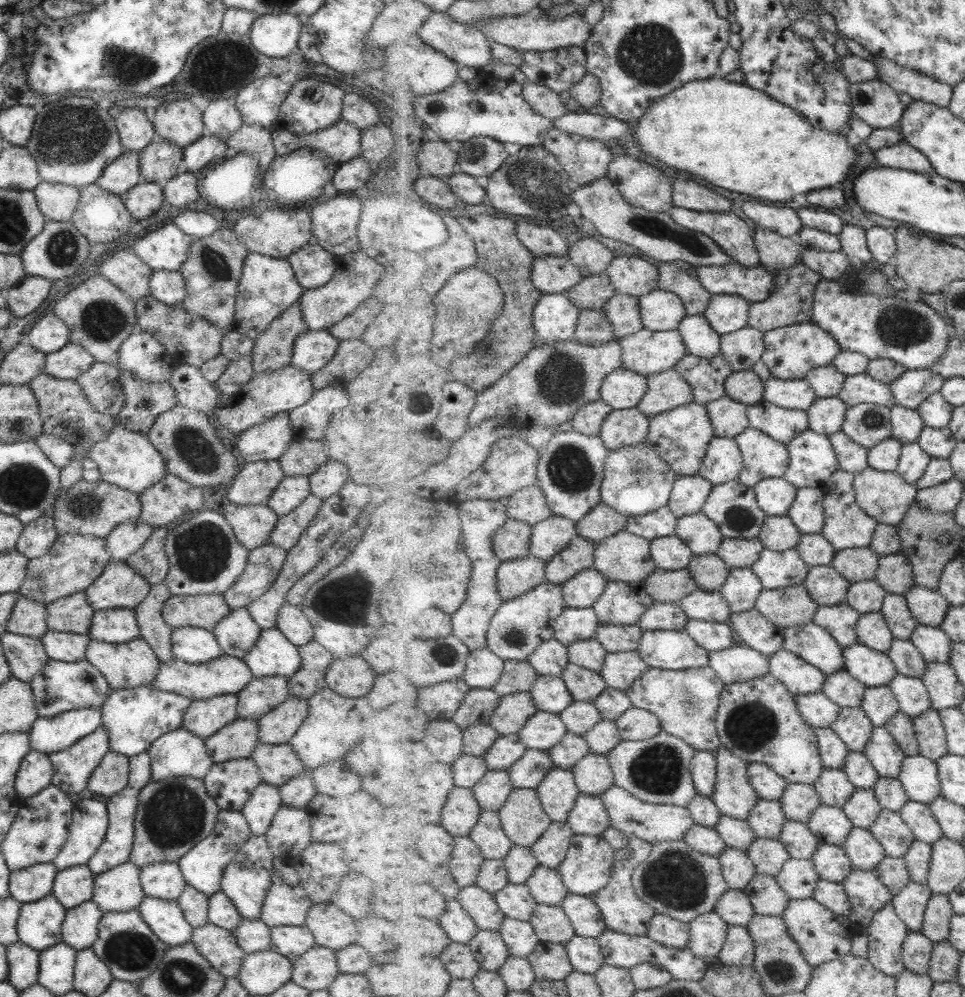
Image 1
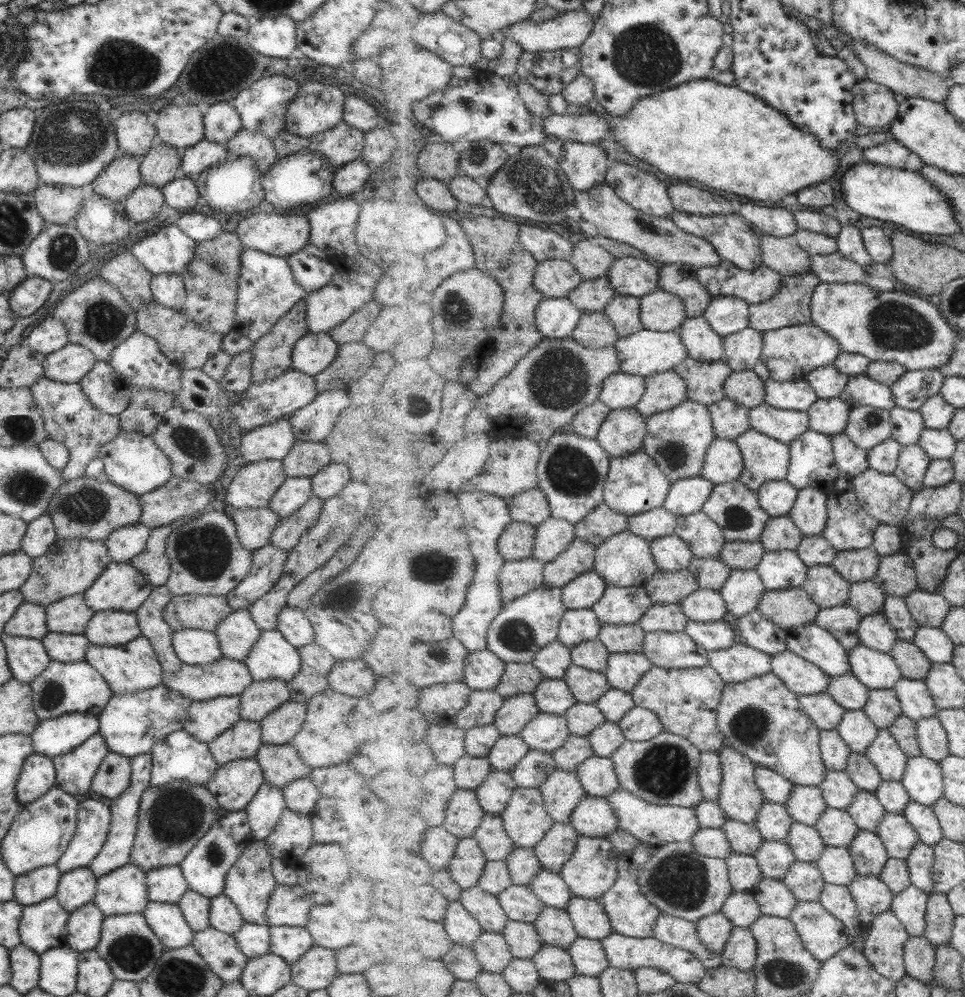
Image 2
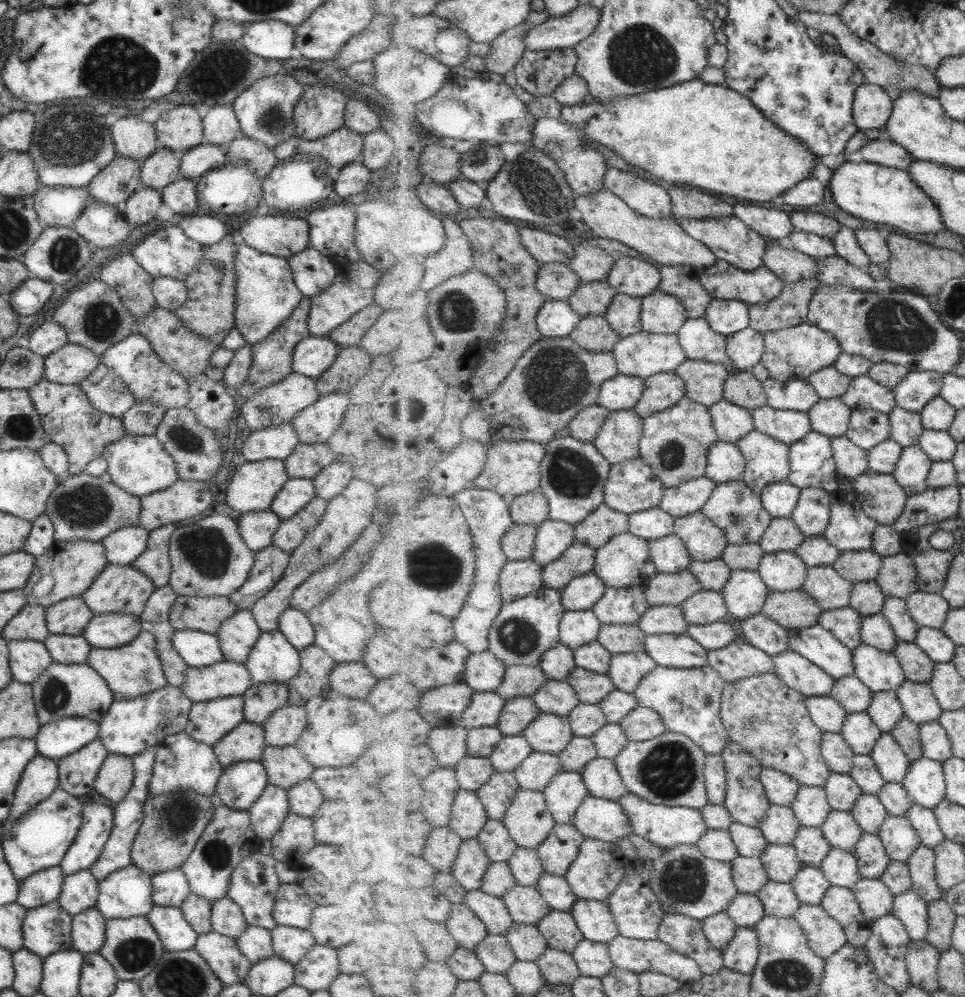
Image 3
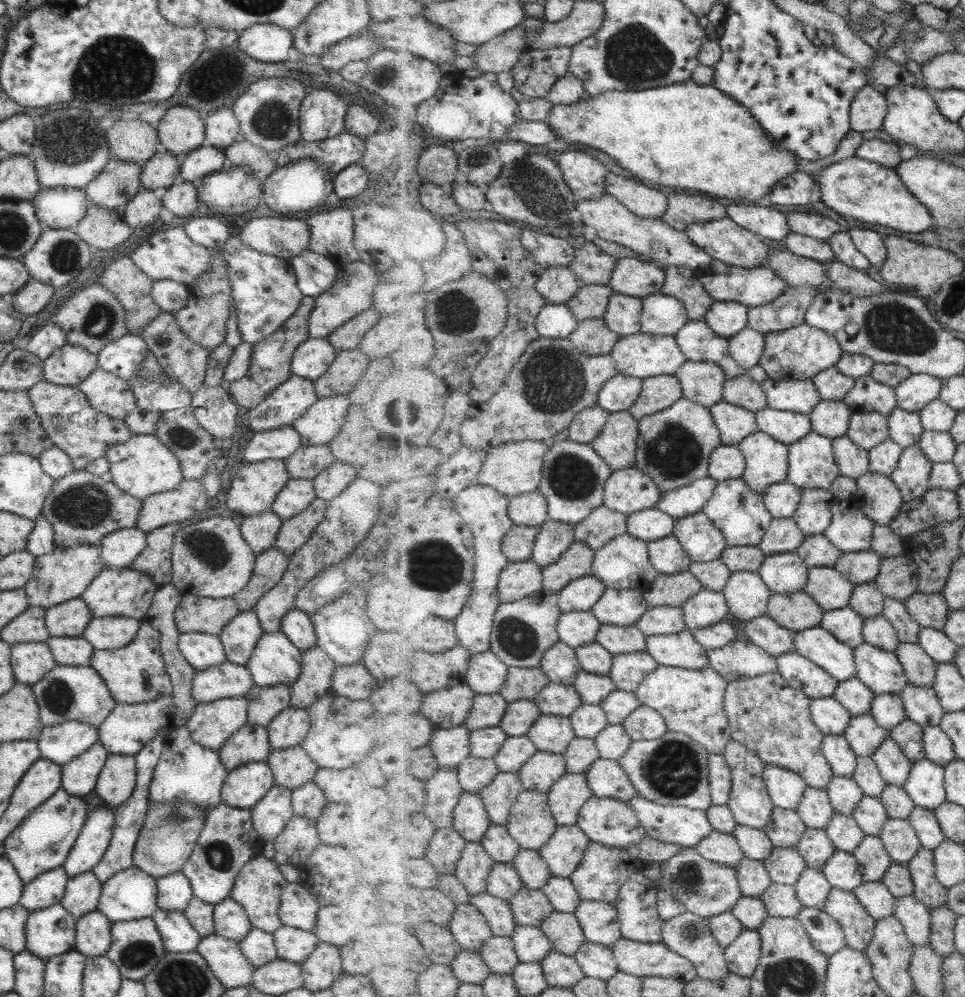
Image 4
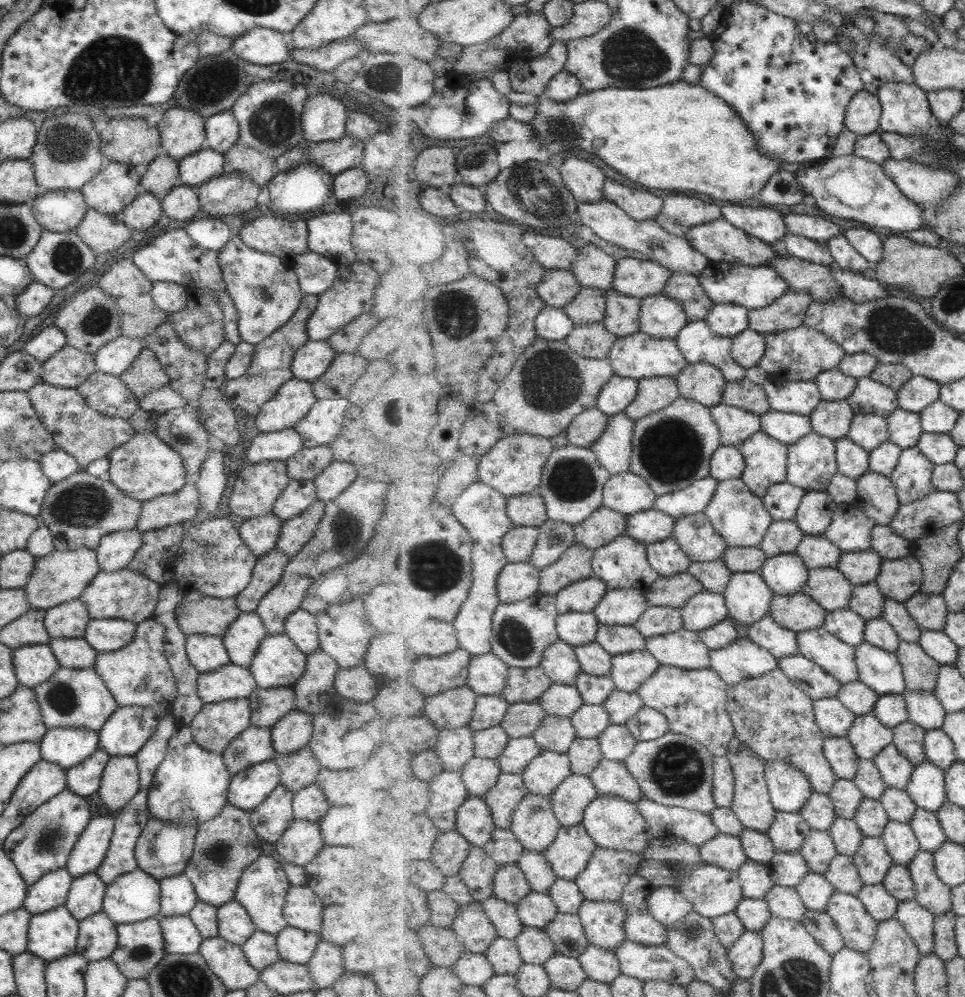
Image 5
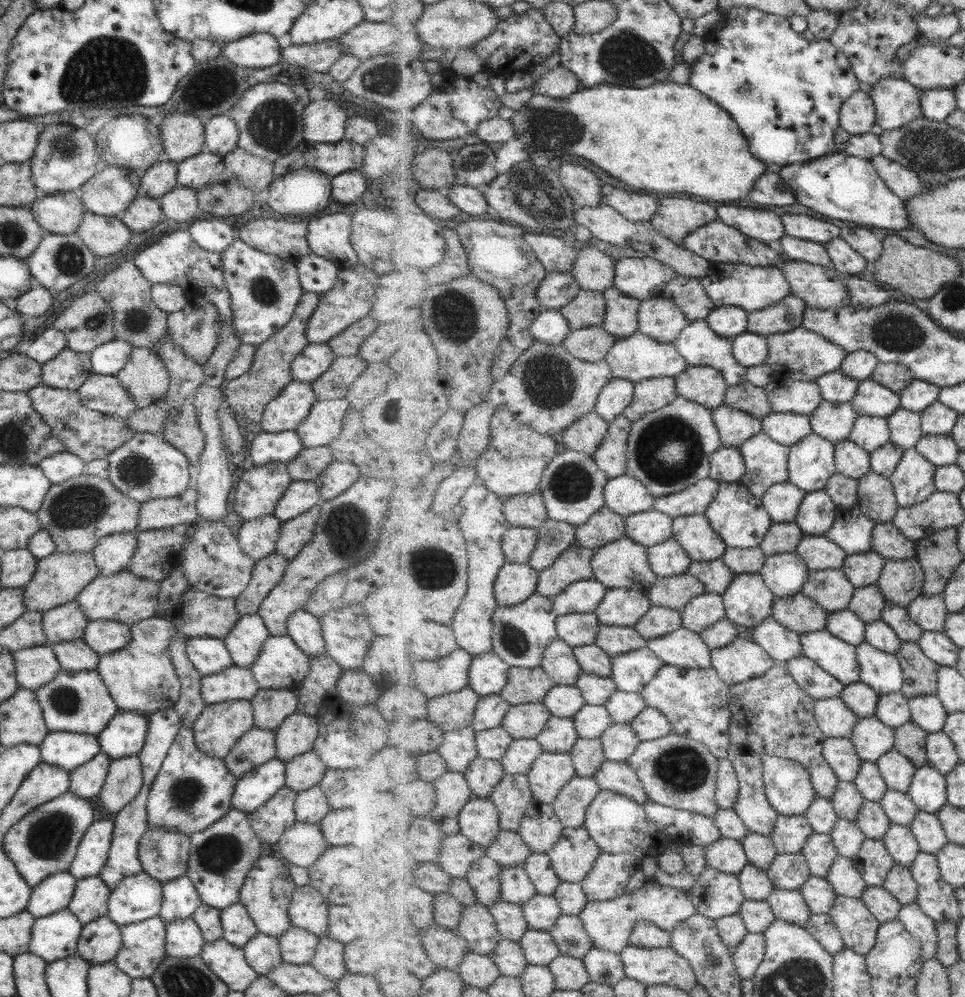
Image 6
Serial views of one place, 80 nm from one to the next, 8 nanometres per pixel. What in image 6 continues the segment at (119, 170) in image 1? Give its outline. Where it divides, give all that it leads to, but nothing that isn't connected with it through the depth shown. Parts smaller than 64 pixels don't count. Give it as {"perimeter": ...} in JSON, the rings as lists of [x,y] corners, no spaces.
{"perimeter":[[[107,165],[90,176],[76,192],[91,214],[114,217],[123,214],[135,199],[139,181],[134,170]]]}

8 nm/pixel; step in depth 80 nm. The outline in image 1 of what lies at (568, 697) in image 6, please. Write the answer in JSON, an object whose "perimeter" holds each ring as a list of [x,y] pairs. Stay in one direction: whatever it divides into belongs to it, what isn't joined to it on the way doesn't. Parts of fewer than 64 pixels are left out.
{"perimeter":[[[539,675],[530,690],[539,711],[559,715],[573,704],[574,698],[568,685],[559,676]]]}

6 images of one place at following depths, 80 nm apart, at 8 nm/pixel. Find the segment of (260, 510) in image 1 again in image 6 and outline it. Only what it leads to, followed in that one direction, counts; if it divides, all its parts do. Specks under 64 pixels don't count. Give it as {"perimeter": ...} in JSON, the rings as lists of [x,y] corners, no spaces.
{"perimeter":[[[272,515],[243,522],[236,538],[241,552],[255,563],[273,553],[276,549],[275,542],[279,538],[280,523]]]}

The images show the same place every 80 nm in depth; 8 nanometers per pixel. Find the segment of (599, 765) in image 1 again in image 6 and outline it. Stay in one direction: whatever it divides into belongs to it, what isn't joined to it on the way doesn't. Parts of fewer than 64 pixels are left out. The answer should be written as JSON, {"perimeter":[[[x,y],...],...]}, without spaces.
{"perimeter":[[[606,759],[594,779],[600,784],[602,790],[621,793],[639,804],[643,805],[650,800],[636,770],[626,761],[615,762]]]}

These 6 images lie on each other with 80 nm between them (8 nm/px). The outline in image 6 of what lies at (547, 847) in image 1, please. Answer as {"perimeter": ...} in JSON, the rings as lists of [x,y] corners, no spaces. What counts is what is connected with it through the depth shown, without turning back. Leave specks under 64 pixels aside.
{"perimeter":[[[584,826],[564,827],[559,842],[547,854],[557,876],[562,881],[577,884],[583,882],[593,870],[601,851]]]}

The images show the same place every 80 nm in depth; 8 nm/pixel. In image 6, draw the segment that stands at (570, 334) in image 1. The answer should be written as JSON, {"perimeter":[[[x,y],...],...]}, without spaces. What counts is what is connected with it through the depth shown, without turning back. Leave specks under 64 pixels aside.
{"perimeter":[[[547,309],[532,324],[532,335],[536,341],[547,344],[562,344],[572,329],[560,309]]]}

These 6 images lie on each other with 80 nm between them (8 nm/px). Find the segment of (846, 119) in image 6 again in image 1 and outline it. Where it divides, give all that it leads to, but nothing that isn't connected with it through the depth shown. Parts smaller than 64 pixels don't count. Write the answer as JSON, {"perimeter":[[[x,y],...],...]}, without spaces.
{"perimeter":[[[881,80],[851,84],[854,113],[874,128],[893,128],[900,124],[906,109],[899,93]]]}

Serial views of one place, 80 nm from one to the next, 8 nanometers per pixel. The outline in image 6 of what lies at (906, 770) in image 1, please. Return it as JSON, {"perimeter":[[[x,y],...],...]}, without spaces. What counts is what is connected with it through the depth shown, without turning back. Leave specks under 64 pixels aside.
{"perimeter":[[[930,764],[918,767],[908,793],[920,810],[936,815],[949,803],[947,776]]]}

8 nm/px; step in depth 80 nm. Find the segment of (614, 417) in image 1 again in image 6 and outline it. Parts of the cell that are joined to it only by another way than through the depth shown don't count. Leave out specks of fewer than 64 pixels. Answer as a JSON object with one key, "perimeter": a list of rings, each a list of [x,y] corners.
{"perimeter":[[[624,414],[619,415],[613,422],[610,422],[607,437],[605,437],[594,455],[599,469],[603,470],[609,479],[626,475],[628,472],[628,444],[633,428],[632,424],[633,421],[629,420]]]}

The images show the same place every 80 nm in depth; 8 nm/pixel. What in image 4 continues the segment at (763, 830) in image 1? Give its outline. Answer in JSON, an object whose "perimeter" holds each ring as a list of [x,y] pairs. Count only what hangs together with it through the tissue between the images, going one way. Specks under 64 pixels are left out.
{"perimeter":[[[777,806],[774,808],[772,820],[764,828],[774,846],[779,848],[797,848],[807,830],[808,826],[796,810]]]}

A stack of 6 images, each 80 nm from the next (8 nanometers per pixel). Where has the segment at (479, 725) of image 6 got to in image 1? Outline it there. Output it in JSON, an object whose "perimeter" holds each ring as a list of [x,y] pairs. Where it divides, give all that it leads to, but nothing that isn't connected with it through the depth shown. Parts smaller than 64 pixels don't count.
{"perimeter":[[[472,688],[454,716],[454,722],[461,728],[475,723],[490,723],[498,704],[500,694],[493,688]]]}

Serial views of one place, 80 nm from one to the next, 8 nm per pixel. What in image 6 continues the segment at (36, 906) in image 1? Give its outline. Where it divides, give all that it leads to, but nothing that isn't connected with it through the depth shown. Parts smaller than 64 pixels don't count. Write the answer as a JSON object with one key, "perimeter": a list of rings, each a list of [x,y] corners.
{"perimeter":[[[66,909],[37,918],[31,927],[28,953],[46,963],[74,957],[81,928],[77,918]]]}

